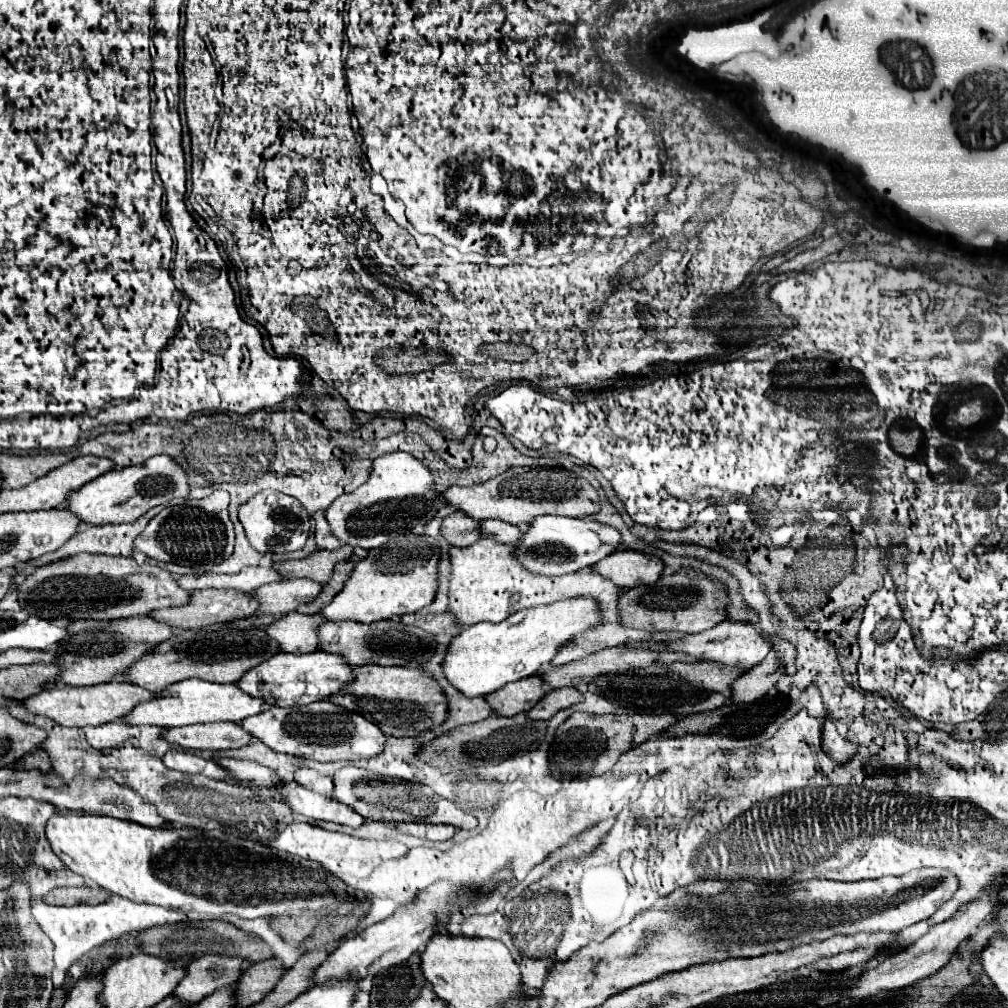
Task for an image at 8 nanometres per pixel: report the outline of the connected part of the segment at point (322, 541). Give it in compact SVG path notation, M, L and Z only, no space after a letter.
M317 511L313 515L315 519L315 543L319 549L337 549L339 543L333 537L333 533L329 531L329 523L325 523L325 515L323 511Z

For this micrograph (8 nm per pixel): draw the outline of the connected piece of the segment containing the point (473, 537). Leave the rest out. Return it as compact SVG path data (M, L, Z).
M457 511L457 513L451 513L451 515L447 515L443 519L441 535L453 547L469 547L469 545L473 545L481 537L477 527L479 527L477 521L465 517L465 515L459 515L459 511Z

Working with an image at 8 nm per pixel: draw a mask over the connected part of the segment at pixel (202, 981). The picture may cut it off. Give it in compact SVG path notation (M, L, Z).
M203 955L195 959L195 963L189 967L187 977L175 987L171 995L189 1007L221 987L235 985L239 973L245 971L247 967L249 963L237 957Z

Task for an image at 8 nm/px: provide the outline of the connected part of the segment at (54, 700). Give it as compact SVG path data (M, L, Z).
M109 681L101 685L85 685L85 687L69 687L69 685L53 685L51 689L43 689L37 695L31 695L21 701L21 705L33 713L47 717L63 727L85 727L85 725L103 725L109 721L119 719L121 715L129 713L131 707L151 699L153 693L145 691L127 681Z

